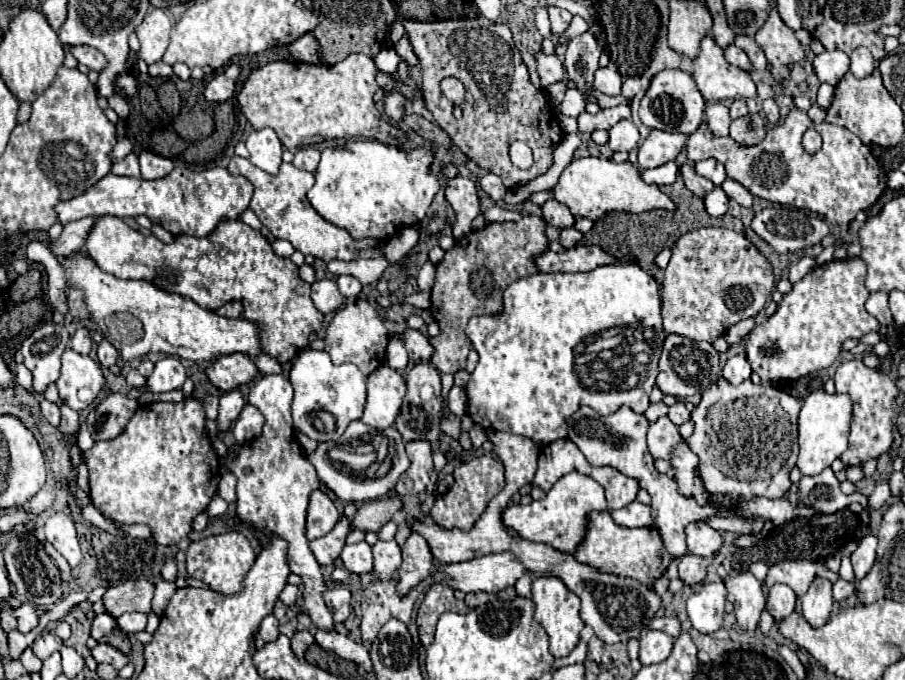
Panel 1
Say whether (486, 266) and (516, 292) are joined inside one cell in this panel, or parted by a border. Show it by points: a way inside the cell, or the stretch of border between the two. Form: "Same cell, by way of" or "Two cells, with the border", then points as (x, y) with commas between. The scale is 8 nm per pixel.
Two cells, with the border (467, 322), (469, 322), (471, 317), (478, 314), (491, 314), (501, 311), (505, 289), (511, 283), (525, 277), (530, 277), (538, 272)

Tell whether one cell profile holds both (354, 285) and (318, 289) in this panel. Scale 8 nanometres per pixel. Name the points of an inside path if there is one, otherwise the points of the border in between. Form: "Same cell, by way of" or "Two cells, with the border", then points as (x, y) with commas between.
Two cells, with the border (336, 279), (339, 291), (341, 292), (341, 295), (344, 297), (344, 300), (346, 302)

